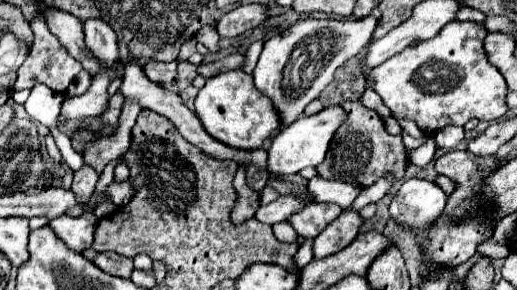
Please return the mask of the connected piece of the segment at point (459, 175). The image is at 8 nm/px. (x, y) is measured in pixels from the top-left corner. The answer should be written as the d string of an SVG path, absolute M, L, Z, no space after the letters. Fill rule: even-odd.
M452 150L444 156L440 156L434 162L436 172L442 176L448 176L450 180L454 180L458 184L454 194L448 198L444 210L452 212L452 208L456 208L456 204L460 204L460 200L466 200L468 196L476 196L476 192L480 192L480 180L484 180L484 176L488 176L488 172L492 172L490 170L492 166L494 166L492 156L478 158L468 150Z

